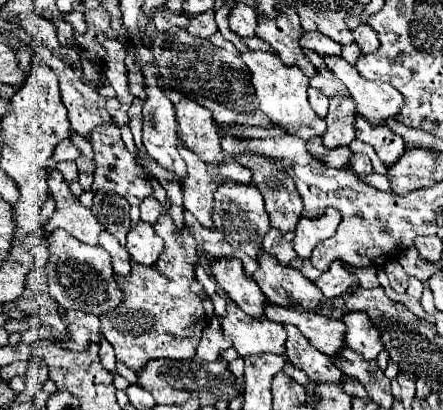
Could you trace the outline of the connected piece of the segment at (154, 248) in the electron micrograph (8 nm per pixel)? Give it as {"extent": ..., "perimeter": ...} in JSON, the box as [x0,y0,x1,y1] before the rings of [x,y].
{"extent":[127,222,163,266],"perimeter":[[[139,222],[127,234],[127,250],[137,264],[151,266],[163,252],[163,240],[159,240],[149,222]]]}

